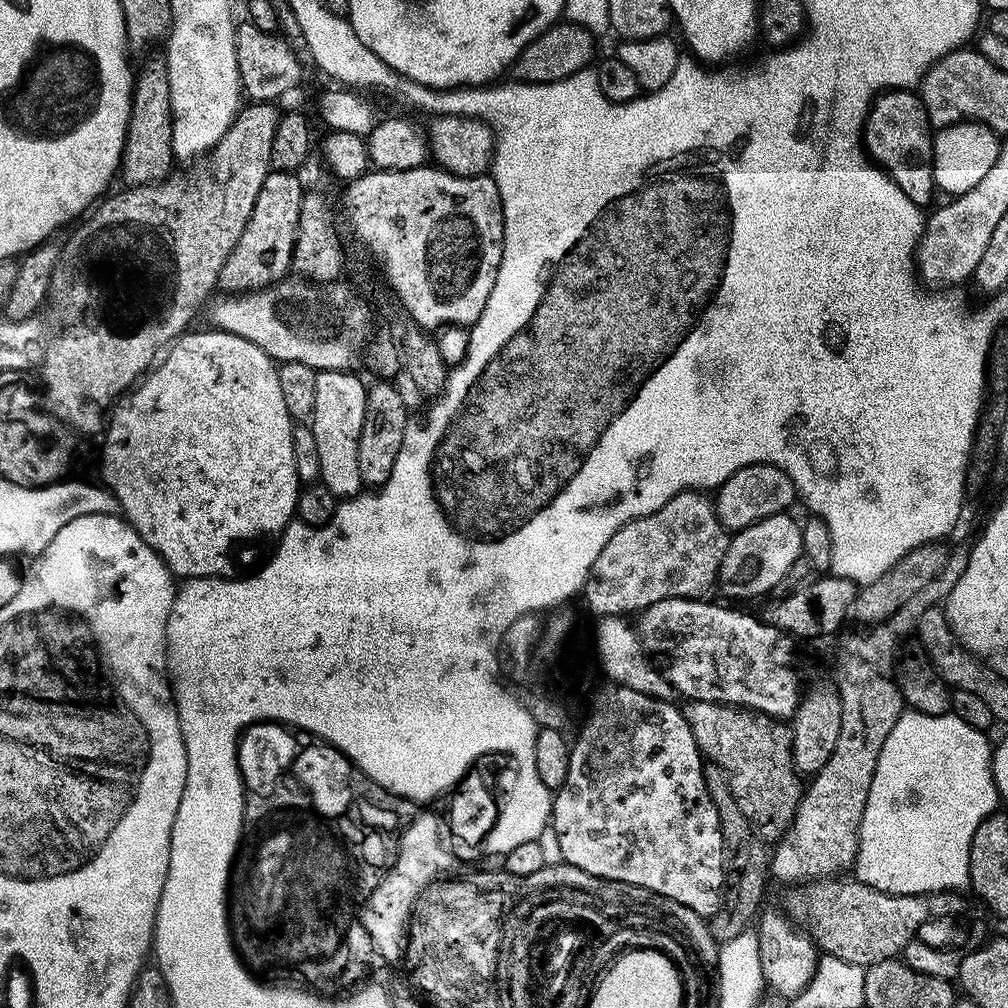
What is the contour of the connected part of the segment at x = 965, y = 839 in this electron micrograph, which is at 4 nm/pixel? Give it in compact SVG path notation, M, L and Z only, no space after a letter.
M915 710L905 711L898 718L894 730L882 742L882 754L878 754L878 766L874 766L874 782L870 782L870 794L866 798L866 810L862 814L860 823L860 837L854 865L855 879L862 881L866 886L877 888L890 894L922 894L923 892L951 892L964 890L969 887L968 867L970 866L970 842L974 838L974 830L987 816L991 816L998 808L998 793L996 783L992 777L993 745L983 731L958 718L955 714L942 716L927 716Z

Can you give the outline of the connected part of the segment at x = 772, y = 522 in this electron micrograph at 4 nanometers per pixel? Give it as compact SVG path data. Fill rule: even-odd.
M779 512L762 518L750 526L739 529L729 539L728 549L722 558L719 579L728 584L732 596L741 596L752 600L755 596L764 596L771 588L787 581L790 566L802 555L801 521L795 520L788 512Z

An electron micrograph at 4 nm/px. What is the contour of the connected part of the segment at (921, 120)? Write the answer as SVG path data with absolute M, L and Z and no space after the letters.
M889 90L879 93L864 120L862 143L872 163L887 172L902 194L910 198L910 202L927 206L932 195L937 195L936 179L932 173L934 132L929 125L924 103L915 91Z

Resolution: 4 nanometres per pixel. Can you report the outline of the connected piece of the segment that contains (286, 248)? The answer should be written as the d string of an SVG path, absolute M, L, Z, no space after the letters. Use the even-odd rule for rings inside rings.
M273 170L266 182L262 182L262 190L258 190L258 202L254 202L254 210L250 210L246 230L242 230L242 238L238 238L234 250L230 250L230 258L226 258L226 266L222 266L219 287L225 293L257 292L259 288L268 288L289 275L298 234L298 214L306 191L298 177L296 172Z

